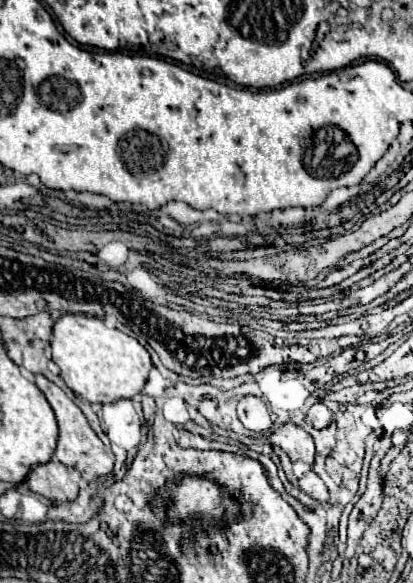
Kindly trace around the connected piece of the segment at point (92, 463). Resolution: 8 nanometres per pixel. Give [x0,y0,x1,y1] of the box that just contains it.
[35,374,115,482]

